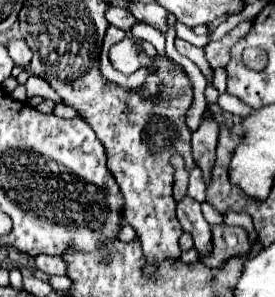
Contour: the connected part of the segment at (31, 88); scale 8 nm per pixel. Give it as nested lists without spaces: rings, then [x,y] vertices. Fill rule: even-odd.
[[[30,75],[28,77],[28,81],[26,81],[26,95],[28,95],[28,99],[32,99],[32,97],[36,97],[36,95],[42,95],[44,99],[52,99],[52,101],[60,101],[60,97],[58,97],[58,93],[44,81],[44,79],[40,79],[40,77],[36,77],[36,75]]]

